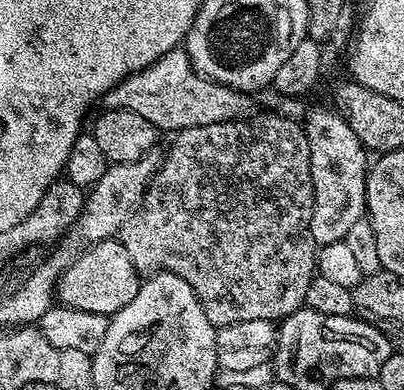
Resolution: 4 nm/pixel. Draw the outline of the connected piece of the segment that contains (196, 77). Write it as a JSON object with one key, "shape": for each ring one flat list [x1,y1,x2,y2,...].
{"shape":[[181,47,166,51,166,55,150,63,150,67,123,77,104,93,102,105,104,109,134,111,134,115,142,115,142,119,154,123,157,131,179,131,210,123,239,121,253,112,252,100,247,93,203,77,190,63,187,48]]}

